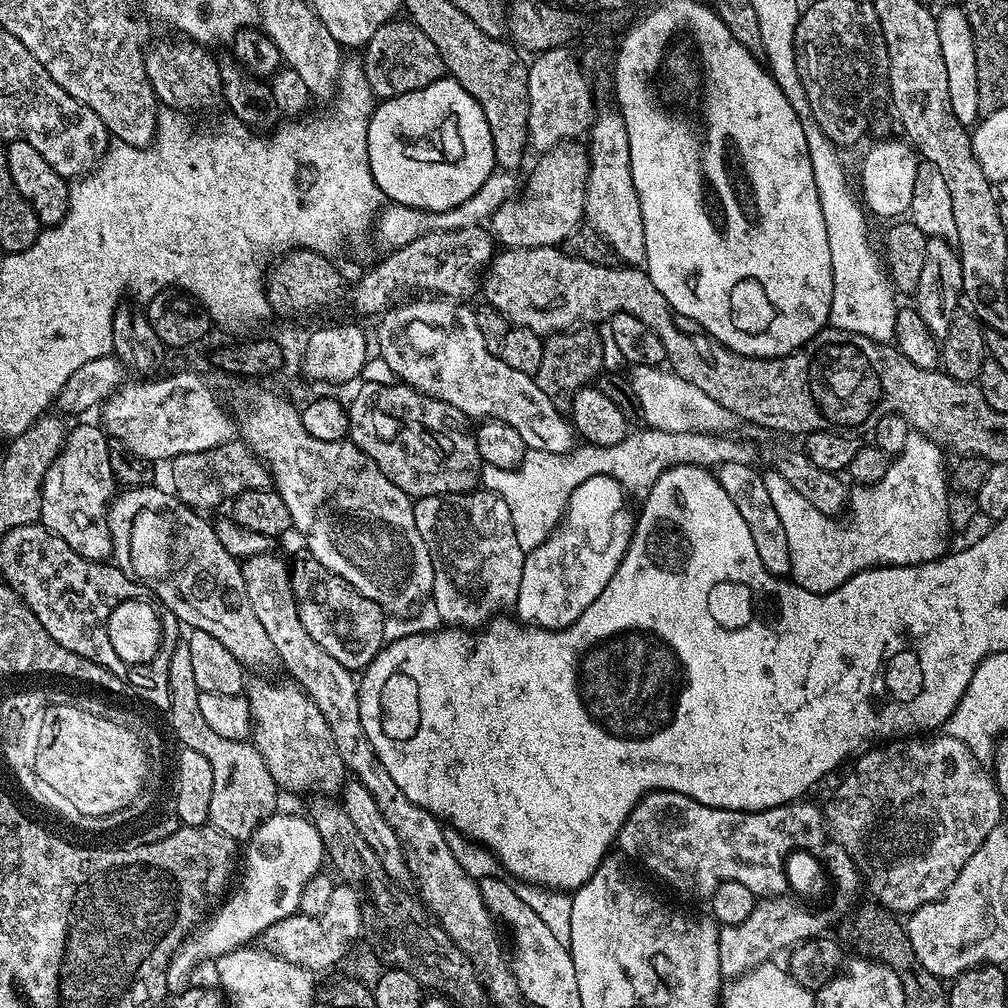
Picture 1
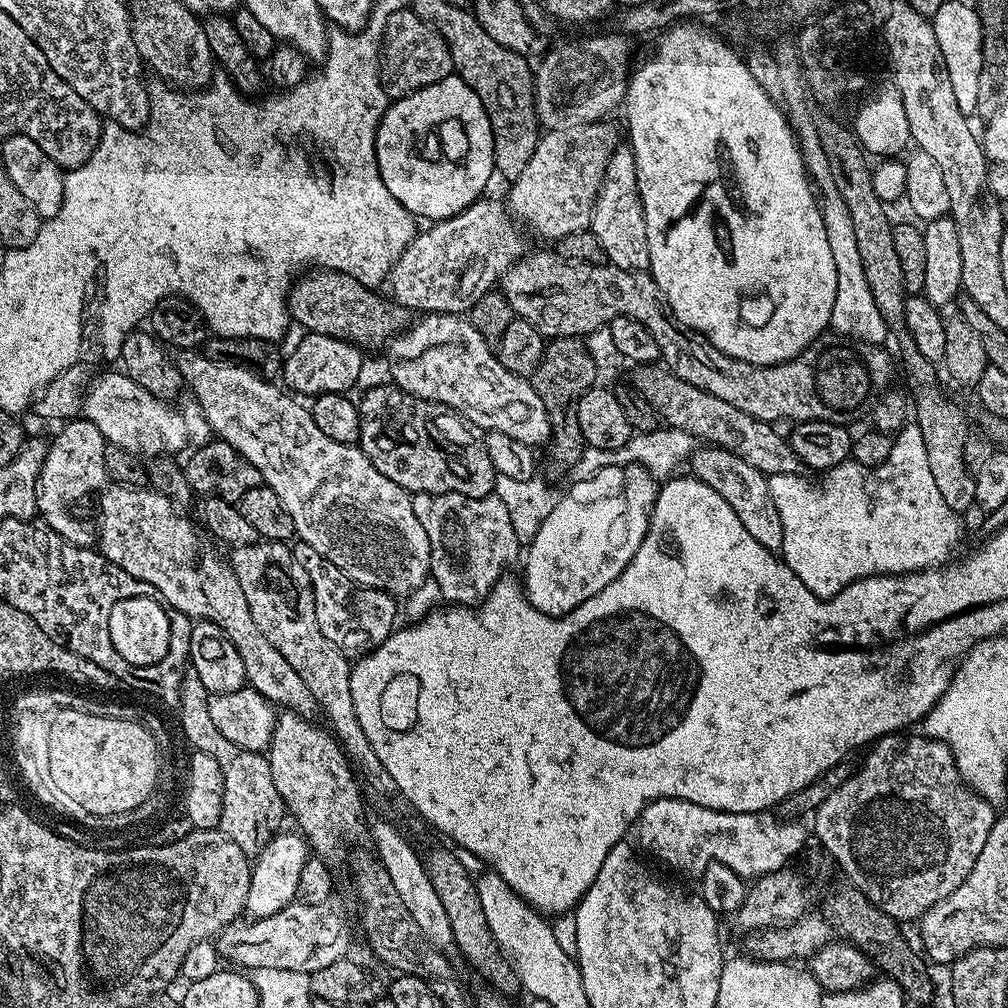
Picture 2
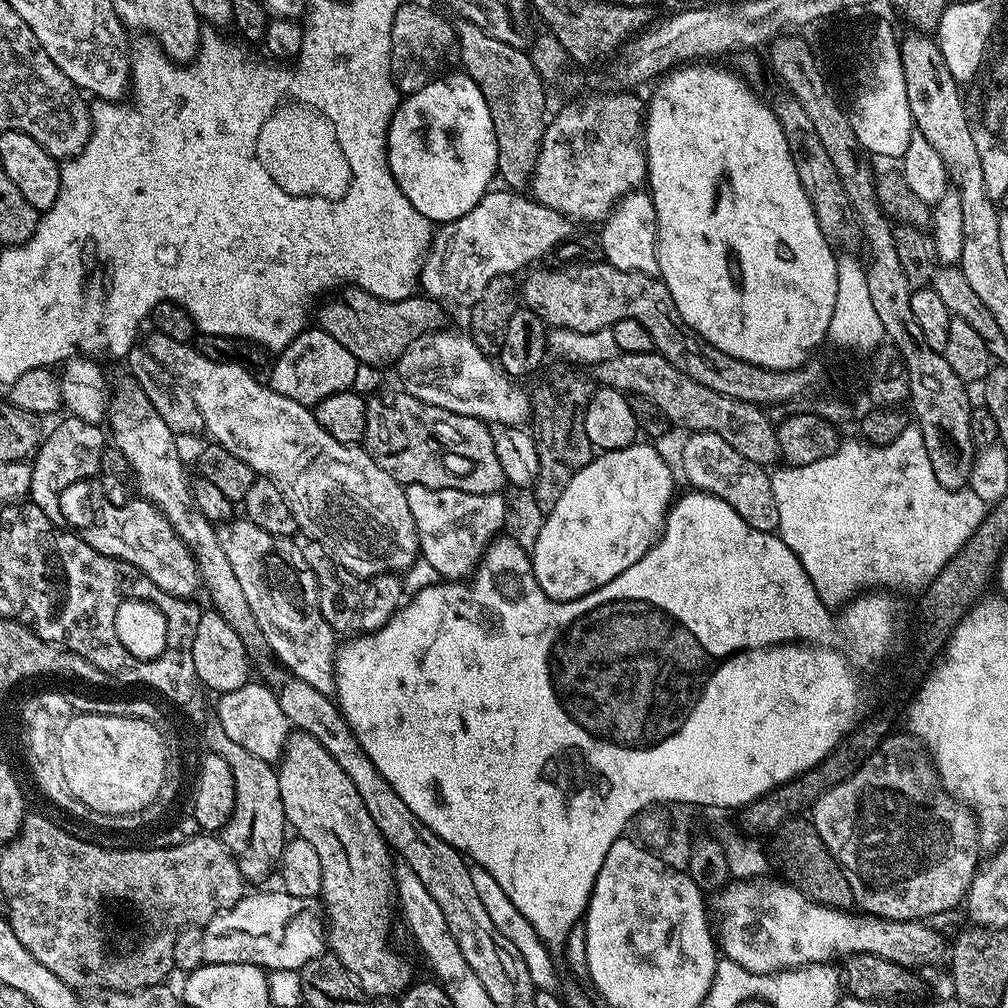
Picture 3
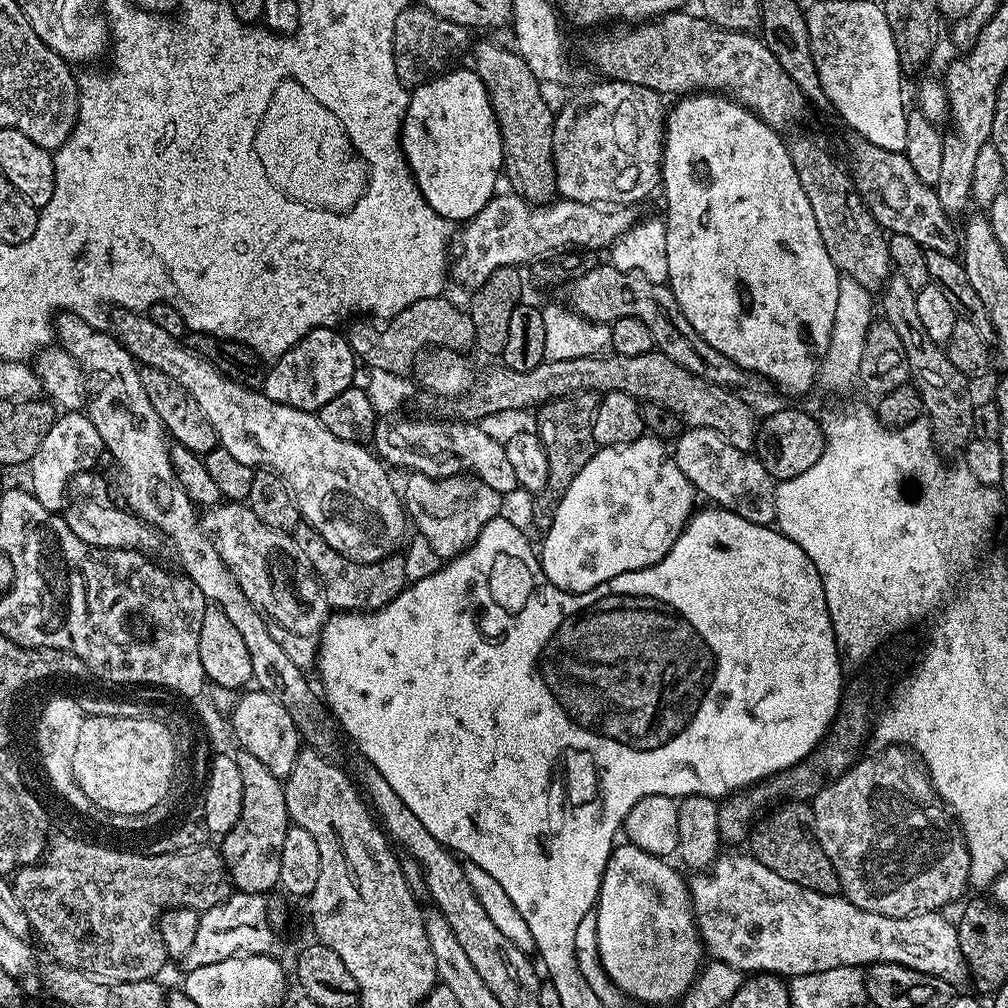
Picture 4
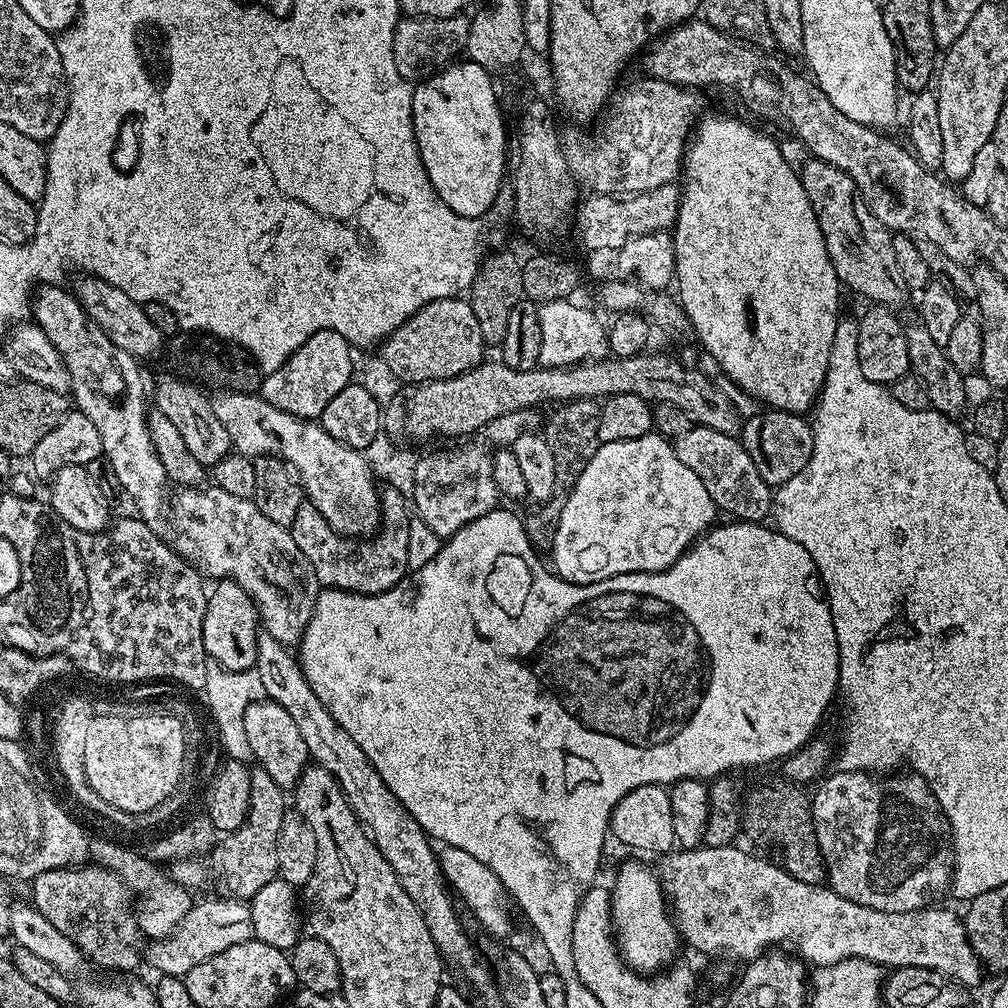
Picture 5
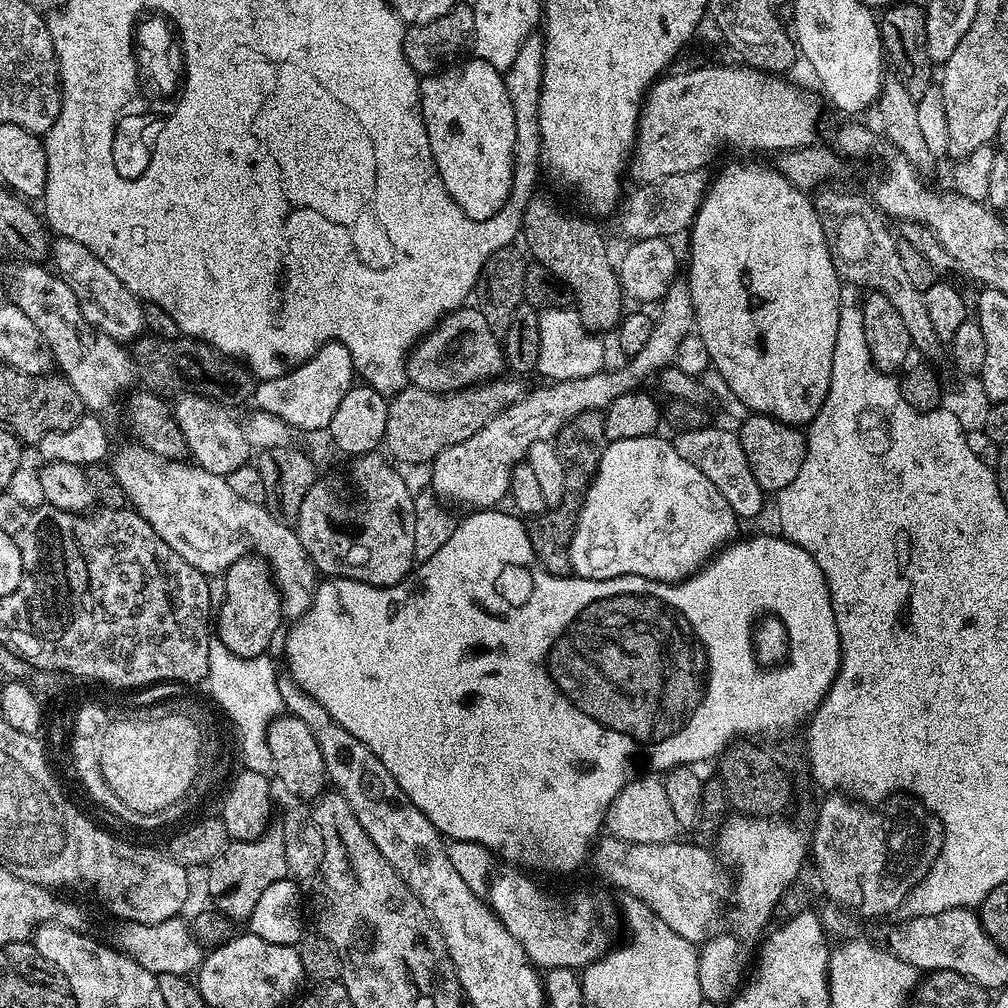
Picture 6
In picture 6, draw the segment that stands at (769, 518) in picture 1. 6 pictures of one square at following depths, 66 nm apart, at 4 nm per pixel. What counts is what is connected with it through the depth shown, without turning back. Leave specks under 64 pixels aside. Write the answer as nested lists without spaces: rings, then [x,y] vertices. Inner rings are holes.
[[[705,426],[698,430],[686,430],[675,433],[674,443],[678,454],[686,458],[693,466],[698,466],[710,482],[714,482],[722,498],[736,511],[737,517],[756,516],[764,508],[766,494],[754,479],[754,470],[750,470],[750,462],[746,462],[746,454],[740,445],[740,437],[735,431],[727,432],[724,428]]]

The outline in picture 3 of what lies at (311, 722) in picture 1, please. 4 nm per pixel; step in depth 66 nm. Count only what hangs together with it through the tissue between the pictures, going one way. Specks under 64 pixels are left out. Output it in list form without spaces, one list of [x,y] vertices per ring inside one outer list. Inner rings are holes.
[[[299,730],[288,737],[284,755],[278,761],[276,777],[287,827],[291,831],[293,828],[299,839],[310,842],[318,854],[318,862],[322,862],[319,899],[326,917],[326,940],[331,955],[339,958],[342,966],[350,970],[362,986],[365,997],[399,997],[413,983],[414,975],[411,966],[388,945],[388,923],[392,920],[392,912],[394,916],[394,856],[378,826],[374,826],[374,818],[370,818],[366,806],[362,806],[362,798],[358,798],[358,790],[354,790],[354,782],[350,782],[346,770],[330,758],[318,738]]]

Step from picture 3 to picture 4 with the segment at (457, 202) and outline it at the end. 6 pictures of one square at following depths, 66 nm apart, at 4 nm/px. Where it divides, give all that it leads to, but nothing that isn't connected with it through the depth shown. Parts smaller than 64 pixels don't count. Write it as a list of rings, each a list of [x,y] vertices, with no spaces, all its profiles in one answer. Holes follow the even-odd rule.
[[[460,67],[411,89],[400,131],[400,148],[422,198],[453,222],[474,219],[492,201],[504,167],[502,134],[486,86],[471,67]]]

